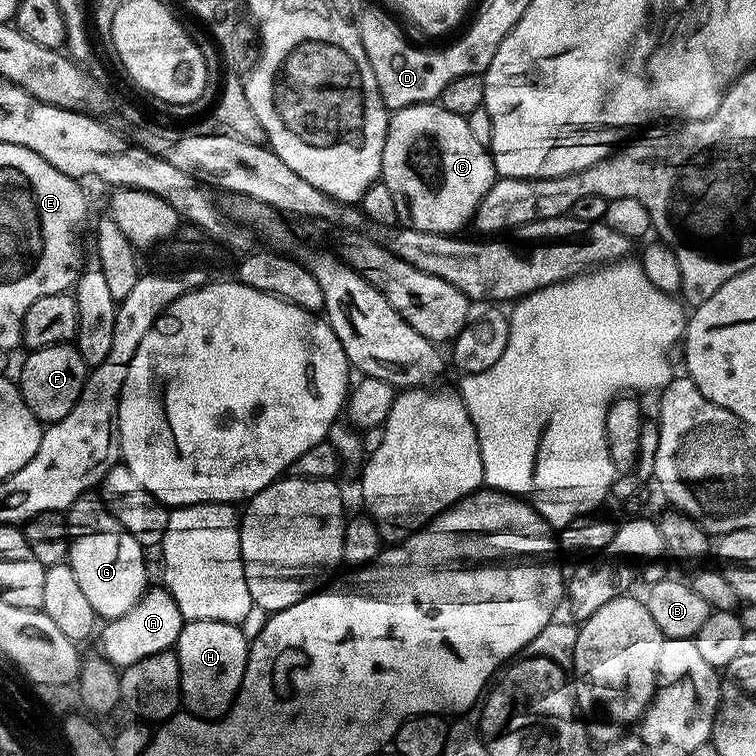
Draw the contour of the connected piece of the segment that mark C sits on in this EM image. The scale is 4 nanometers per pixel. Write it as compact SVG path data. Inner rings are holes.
M439 102L410 104L389 115L386 142L382 146L380 180L386 190L390 190L390 198L394 198L396 216L404 219L401 221L407 227L423 232L459 233L459 228L467 224L469 227L480 199L498 178L491 151L480 145L475 130L468 123L465 117L446 110Z

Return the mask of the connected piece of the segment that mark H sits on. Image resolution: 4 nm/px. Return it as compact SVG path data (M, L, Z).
M189 620L185 623L174 651L180 667L182 704L191 715L220 718L235 704L248 661L250 640L247 635L244 637L244 633L241 625L230 622Z

